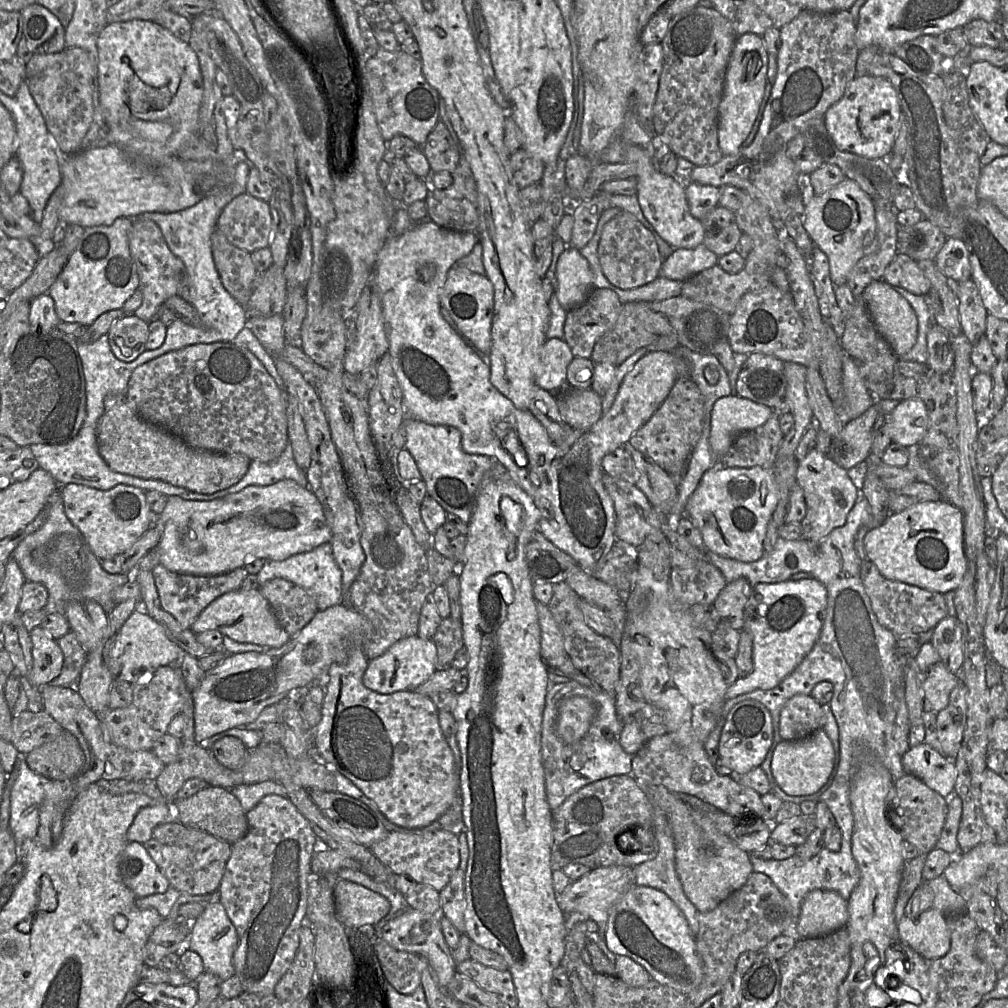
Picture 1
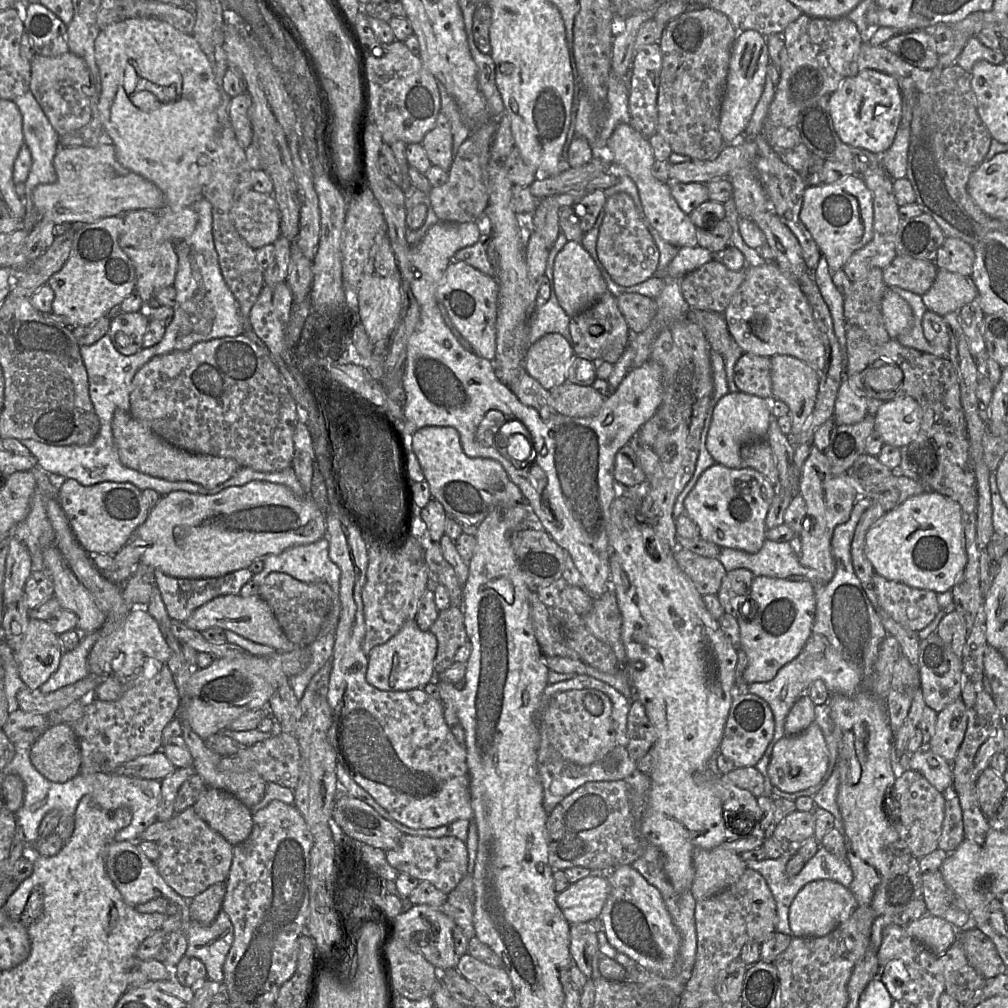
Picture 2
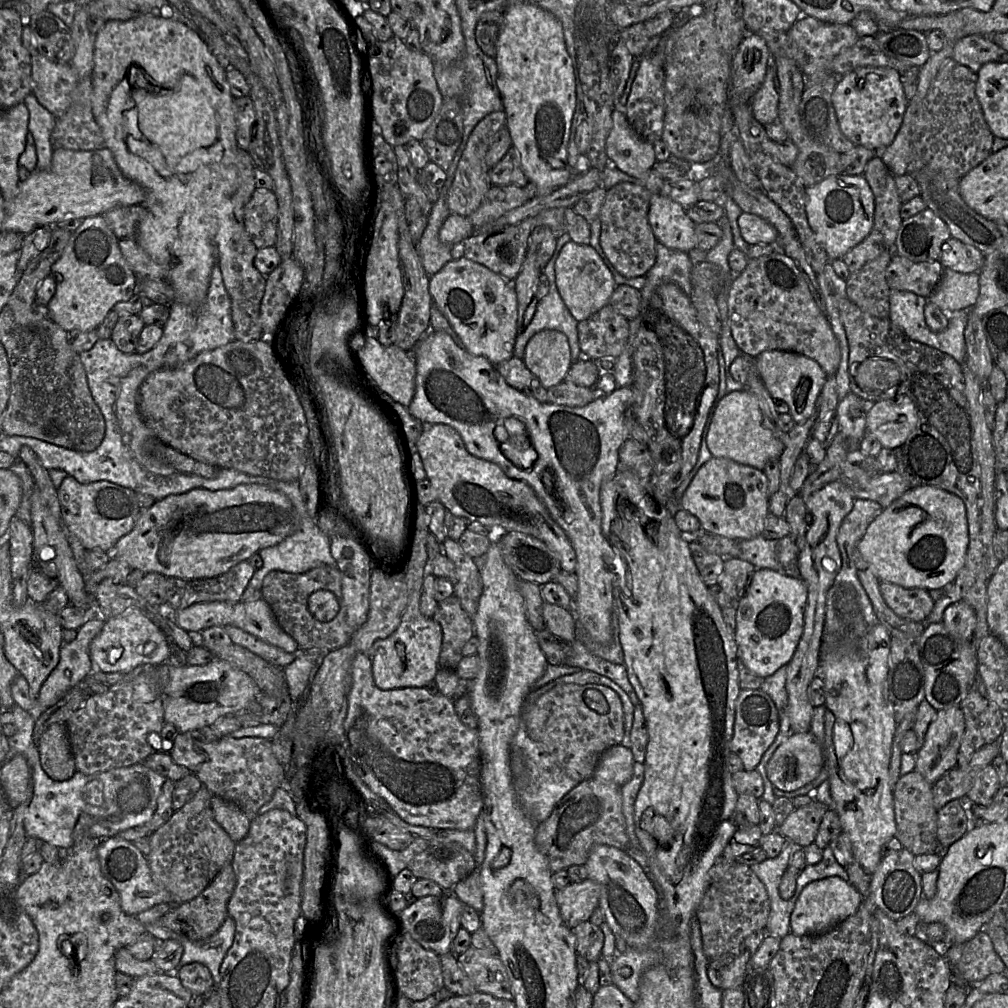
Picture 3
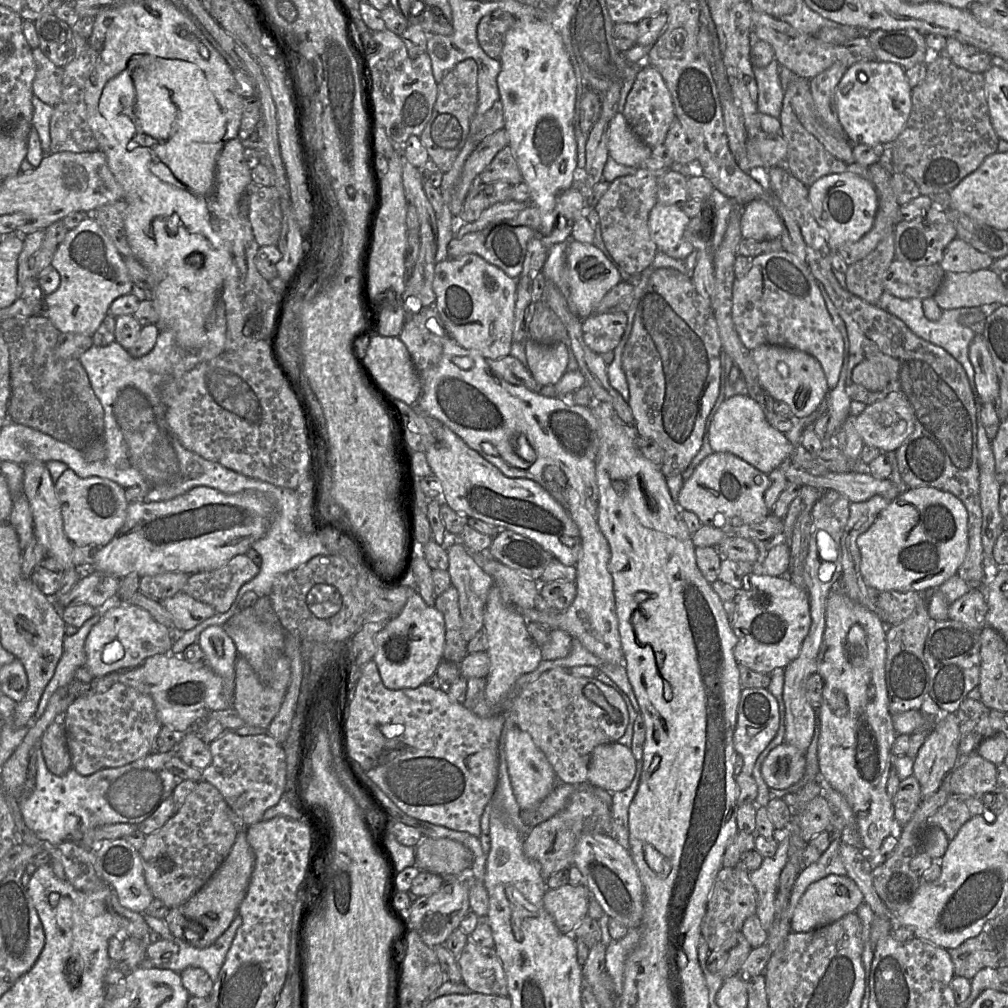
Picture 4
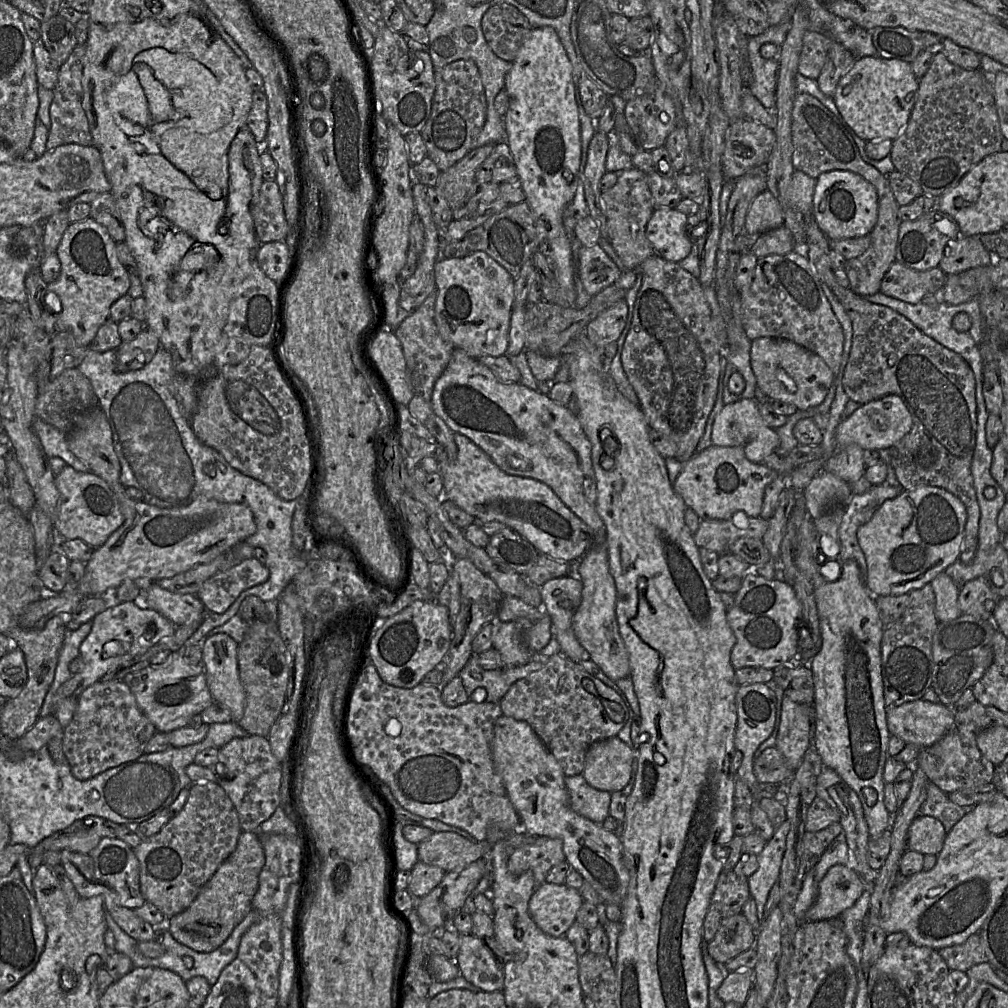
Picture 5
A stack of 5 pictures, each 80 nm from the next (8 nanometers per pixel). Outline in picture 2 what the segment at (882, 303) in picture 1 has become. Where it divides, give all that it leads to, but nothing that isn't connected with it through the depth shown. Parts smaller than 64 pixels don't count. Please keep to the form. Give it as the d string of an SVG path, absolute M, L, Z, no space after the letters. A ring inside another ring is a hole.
M889 288L882 300L882 317L891 339L897 339L913 326L913 313L910 305Z

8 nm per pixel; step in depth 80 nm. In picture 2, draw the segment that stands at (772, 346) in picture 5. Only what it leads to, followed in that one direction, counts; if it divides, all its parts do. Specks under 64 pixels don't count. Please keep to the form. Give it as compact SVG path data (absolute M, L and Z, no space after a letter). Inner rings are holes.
M788 355L770 357L772 396L789 407L791 431L797 435L811 415L819 387L818 372Z

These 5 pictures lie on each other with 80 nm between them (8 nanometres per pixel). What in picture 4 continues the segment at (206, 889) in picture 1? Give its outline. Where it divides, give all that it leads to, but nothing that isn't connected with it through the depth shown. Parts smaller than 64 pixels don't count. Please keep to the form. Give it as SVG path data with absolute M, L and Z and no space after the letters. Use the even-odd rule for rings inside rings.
M200 781L181 809L157 831L146 836L139 850L146 883L154 896L169 909L195 895L214 875L230 853L237 830L229 817L230 806L211 783Z

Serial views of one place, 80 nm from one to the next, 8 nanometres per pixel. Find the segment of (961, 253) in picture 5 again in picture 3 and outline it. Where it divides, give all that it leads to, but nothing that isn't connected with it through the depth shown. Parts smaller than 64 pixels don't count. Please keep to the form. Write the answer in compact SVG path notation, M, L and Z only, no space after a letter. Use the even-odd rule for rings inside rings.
M951 237L942 245L939 262L944 270L970 274L979 273L984 260L978 249Z

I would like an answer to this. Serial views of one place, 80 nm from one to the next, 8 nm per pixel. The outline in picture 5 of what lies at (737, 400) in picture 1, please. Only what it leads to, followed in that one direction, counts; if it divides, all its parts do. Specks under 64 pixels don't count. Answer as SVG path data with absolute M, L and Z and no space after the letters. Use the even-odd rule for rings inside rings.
M741 399L724 405L715 417L711 430L712 445L739 447L743 450L745 457L756 464L761 464L779 445L777 433L765 425L754 399Z

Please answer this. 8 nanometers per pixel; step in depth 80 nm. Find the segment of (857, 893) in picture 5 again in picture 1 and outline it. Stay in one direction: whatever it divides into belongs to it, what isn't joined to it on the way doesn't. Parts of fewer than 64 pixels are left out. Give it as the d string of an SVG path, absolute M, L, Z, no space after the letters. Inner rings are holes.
M815 889L802 901L797 932L801 938L825 936L845 927L848 918L848 900L835 891Z

